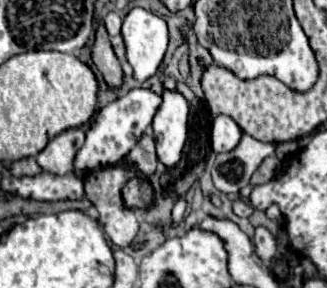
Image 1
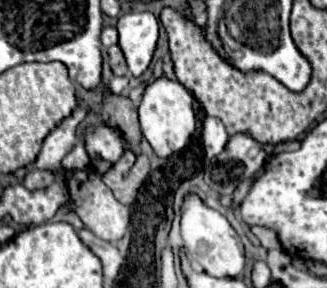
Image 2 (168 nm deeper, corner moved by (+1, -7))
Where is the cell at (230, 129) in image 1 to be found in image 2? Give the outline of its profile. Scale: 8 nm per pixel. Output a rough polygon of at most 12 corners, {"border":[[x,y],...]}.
{"border":[[217,118],[203,120],[203,148],[207,158],[225,148],[229,134]]}

